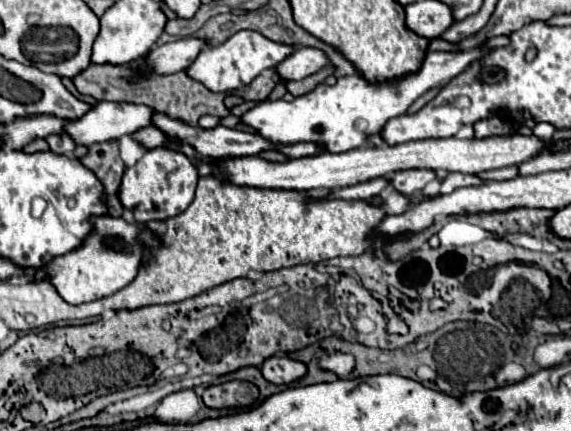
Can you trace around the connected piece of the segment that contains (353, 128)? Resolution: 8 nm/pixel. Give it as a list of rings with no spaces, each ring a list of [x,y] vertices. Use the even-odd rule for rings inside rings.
[[[474,48],[474,50],[468,50],[468,52],[428,52],[420,72],[416,74],[410,74],[402,80],[392,80],[392,82],[384,82],[384,84],[368,84],[362,76],[344,76],[344,78],[338,78],[338,82],[334,86],[328,86],[328,84],[318,84],[312,92],[304,94],[304,96],[298,96],[294,98],[292,102],[286,102],[286,100],[264,100],[260,104],[256,104],[250,112],[246,112],[242,116],[242,120],[252,126],[260,136],[264,136],[268,142],[274,142],[274,144],[298,144],[298,142],[314,142],[318,146],[322,146],[326,152],[330,154],[340,154],[340,152],[348,152],[348,150],[354,150],[354,148],[360,148],[368,142],[368,138],[372,134],[380,134],[384,124],[390,120],[390,118],[396,118],[396,116],[402,116],[408,106],[418,98],[422,96],[426,90],[434,88],[434,86],[446,86],[454,76],[458,76],[460,72],[464,72],[474,60],[478,60],[482,54],[486,54],[486,50],[480,50],[480,48]]]

